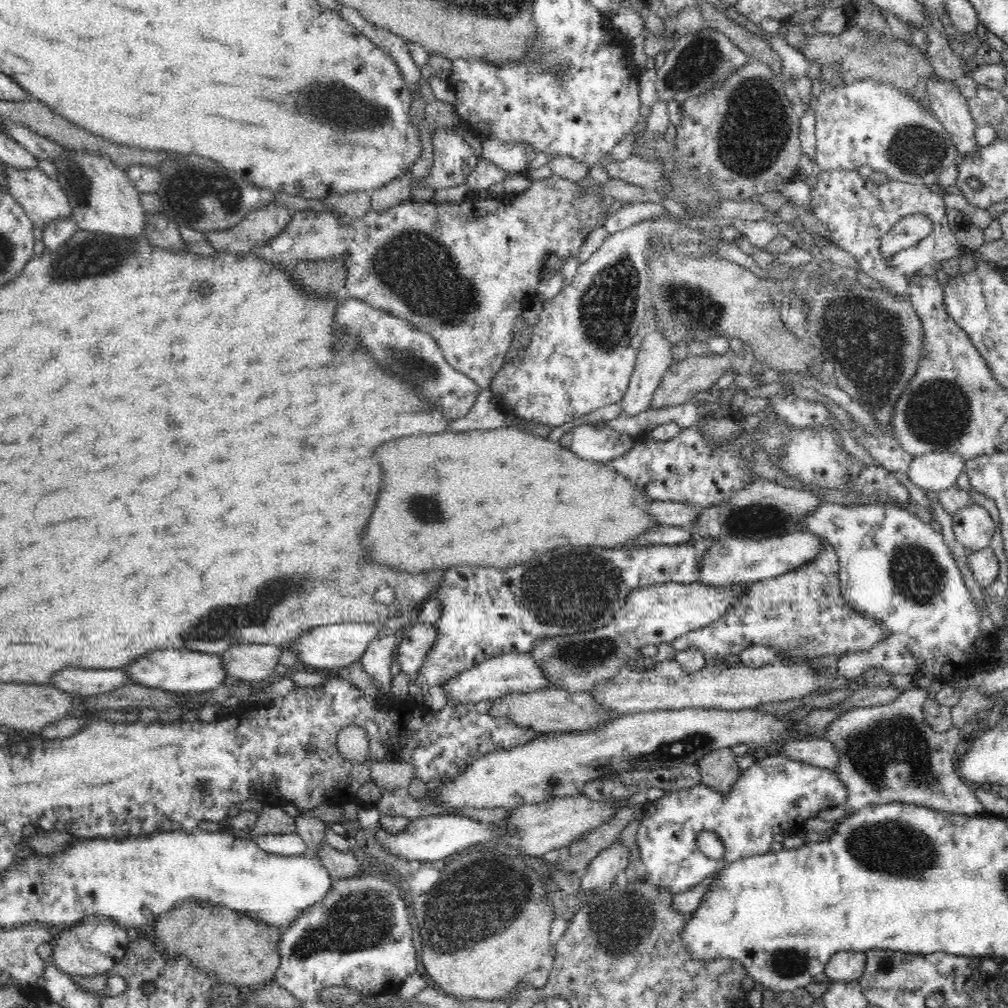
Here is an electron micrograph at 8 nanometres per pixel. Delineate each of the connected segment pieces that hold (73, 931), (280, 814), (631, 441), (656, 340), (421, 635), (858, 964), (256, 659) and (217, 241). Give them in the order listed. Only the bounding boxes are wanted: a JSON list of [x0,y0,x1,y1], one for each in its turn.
[[51,916,128,977],[249,805,296,839],[559,422,649,463],[620,314,673,416],[397,623,436,676],[824,951,866,983],[222,644,283,684],[205,202,290,255]]

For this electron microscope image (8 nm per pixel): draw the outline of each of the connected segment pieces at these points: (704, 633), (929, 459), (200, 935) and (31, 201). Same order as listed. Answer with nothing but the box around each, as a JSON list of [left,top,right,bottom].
[[670,542,889,665],[905,451,965,493],[151,901,282,987],[5,167,73,231]]

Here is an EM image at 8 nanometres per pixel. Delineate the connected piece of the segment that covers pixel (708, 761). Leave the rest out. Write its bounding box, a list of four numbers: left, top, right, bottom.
[696,747,742,793]

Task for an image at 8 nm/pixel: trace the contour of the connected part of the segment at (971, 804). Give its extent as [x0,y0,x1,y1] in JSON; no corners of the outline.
[822,687,995,818]

